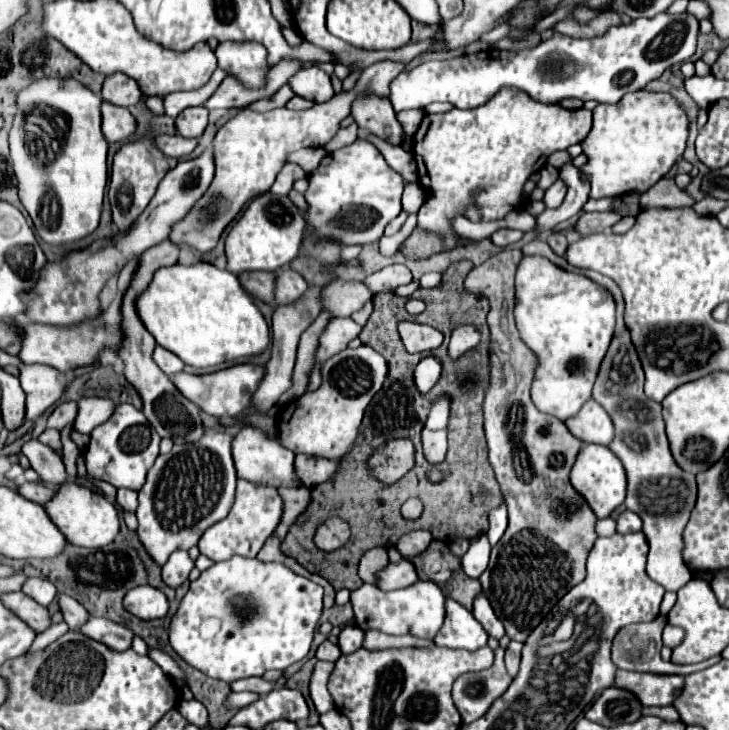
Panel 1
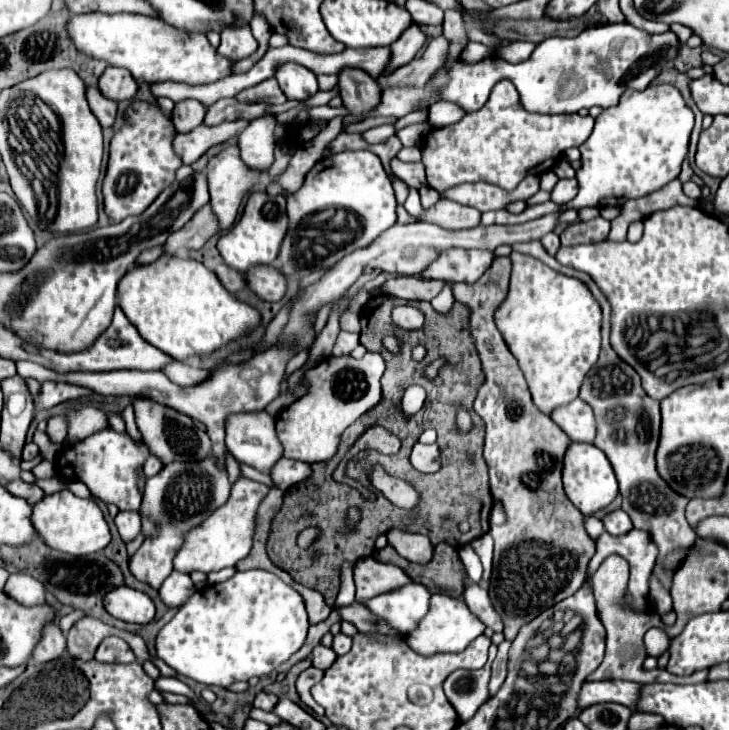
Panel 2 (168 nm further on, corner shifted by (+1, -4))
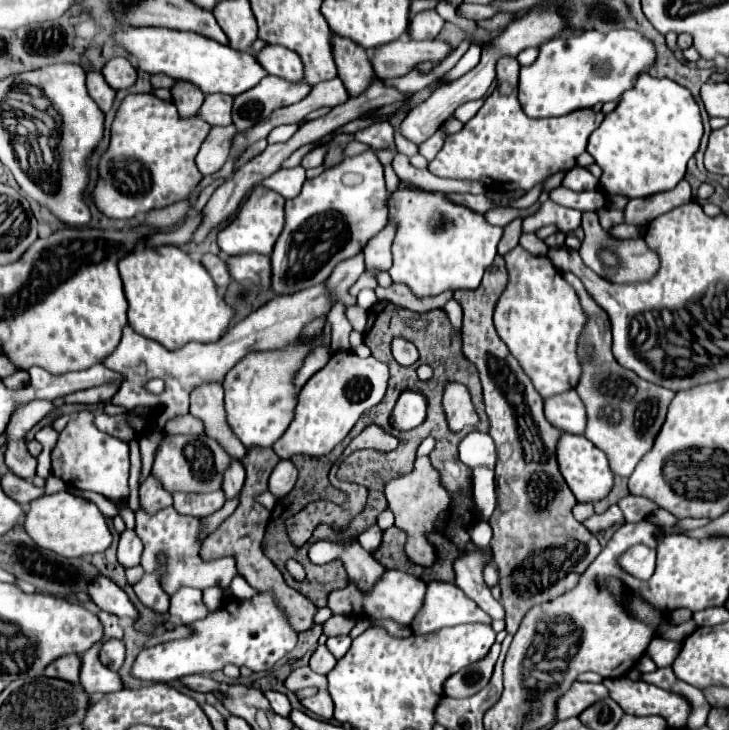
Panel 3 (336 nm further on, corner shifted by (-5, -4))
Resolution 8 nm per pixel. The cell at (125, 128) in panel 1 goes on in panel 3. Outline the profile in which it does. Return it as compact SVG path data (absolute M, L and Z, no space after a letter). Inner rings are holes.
M101 72L87 74L87 90L89 90L89 96L95 100L95 104L101 108L101 112L109 112L113 108L115 90L111 90L111 86L107 86Z

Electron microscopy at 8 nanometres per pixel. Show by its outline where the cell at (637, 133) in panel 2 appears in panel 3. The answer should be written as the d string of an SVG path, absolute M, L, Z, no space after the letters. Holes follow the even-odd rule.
M639 74L635 86L623 94L617 108L605 116L601 126L589 138L587 152L603 170L599 178L599 190L603 190L607 196L621 194L627 198L641 198L675 188L679 180L683 180L687 162L697 152L701 136L703 136L701 114L691 92L671 82L669 78L659 80L649 74Z

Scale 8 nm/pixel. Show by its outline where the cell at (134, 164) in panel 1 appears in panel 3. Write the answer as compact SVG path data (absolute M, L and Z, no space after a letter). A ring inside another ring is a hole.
M129 94L117 110L117 116L111 126L111 144L99 164L99 180L93 190L93 200L97 208L109 218L127 220L135 218L137 214L145 214L153 208L163 208L187 198L191 188L197 186L203 178L195 166L195 156L209 130L211 126L199 116L179 118L173 102L159 100L155 94Z

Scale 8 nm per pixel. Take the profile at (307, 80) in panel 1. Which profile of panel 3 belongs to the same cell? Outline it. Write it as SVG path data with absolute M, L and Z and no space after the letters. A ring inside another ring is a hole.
M269 44L259 52L257 60L269 74L279 76L287 82L303 82L305 80L303 62L293 50L287 50L277 44Z

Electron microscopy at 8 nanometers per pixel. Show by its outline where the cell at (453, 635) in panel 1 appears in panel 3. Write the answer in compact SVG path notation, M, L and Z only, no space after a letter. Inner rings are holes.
M429 582L423 600L423 610L415 616L411 630L415 636L427 636L441 628L453 628L459 624L491 624L491 616L479 610L471 598L467 598L455 584Z

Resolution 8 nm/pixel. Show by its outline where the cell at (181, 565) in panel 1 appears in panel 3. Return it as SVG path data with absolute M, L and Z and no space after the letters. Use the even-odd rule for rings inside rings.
M183 586L183 588L179 588L179 590L171 596L169 614L171 614L171 616L179 616L179 620L181 620L183 624L195 622L195 618L203 618L203 610L205 610L205 604L203 604L201 592L199 592L197 588Z

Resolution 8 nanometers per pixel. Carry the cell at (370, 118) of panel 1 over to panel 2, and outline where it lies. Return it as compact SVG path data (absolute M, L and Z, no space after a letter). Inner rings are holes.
M341 70L337 76L339 96L351 114L367 114L379 104L381 88L375 78L369 78L363 70Z

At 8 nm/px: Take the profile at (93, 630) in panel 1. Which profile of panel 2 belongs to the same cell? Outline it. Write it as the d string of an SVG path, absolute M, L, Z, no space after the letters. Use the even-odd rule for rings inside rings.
M109 636L99 644L95 652L95 660L99 662L135 662L135 654L125 640L117 636Z

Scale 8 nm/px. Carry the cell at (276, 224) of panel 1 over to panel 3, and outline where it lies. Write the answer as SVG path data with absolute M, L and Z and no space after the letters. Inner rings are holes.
M257 186L249 194L249 198L245 200L245 204L241 206L241 210L237 212L237 216L233 218L233 222L219 232L217 244L219 244L221 252L225 256L229 256L229 258L251 254L251 252L269 256L273 252L273 246L275 246L279 234L283 232L283 226L285 226L283 206L285 206L285 198L283 196L279 196L277 192L273 192L273 190L265 188L265 186Z

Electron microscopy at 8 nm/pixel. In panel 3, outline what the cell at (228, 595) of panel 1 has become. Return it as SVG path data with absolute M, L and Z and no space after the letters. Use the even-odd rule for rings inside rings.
M261 590L249 600L225 596L219 608L209 610L203 620L189 624L189 628L191 636L187 638L169 640L143 650L133 664L133 674L141 680L173 682L189 674L209 676L223 670L227 664L235 664L237 668L245 666L253 672L265 672L285 658L297 646L299 638L299 632L291 626L283 606L275 600L271 590Z

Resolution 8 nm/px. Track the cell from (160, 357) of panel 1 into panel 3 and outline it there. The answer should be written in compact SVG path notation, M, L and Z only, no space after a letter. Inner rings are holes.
M205 382L191 392L191 408L189 412L205 422L205 432L215 438L227 454L241 460L247 456L247 448L231 434L231 428L225 420L223 410L223 384L221 382Z

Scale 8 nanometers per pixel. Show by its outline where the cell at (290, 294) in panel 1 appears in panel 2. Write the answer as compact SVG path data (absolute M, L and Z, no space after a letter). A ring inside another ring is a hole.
M253 266L245 272L249 290L267 302L279 302L285 294L285 276L275 266Z

